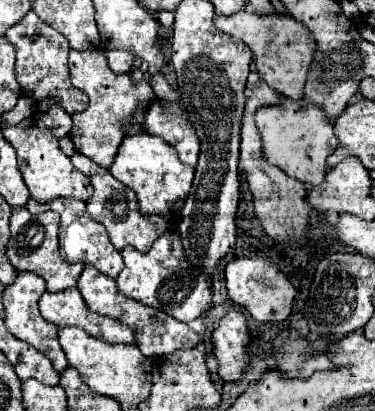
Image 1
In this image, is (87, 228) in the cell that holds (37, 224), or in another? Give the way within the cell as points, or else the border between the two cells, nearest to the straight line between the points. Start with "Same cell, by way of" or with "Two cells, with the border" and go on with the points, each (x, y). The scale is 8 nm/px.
Two cells, with the border (26, 206), (33, 215), (45, 213), (45, 211), (56, 211), (59, 213), (58, 242), (61, 257), (68, 262), (81, 262), (84, 264)

